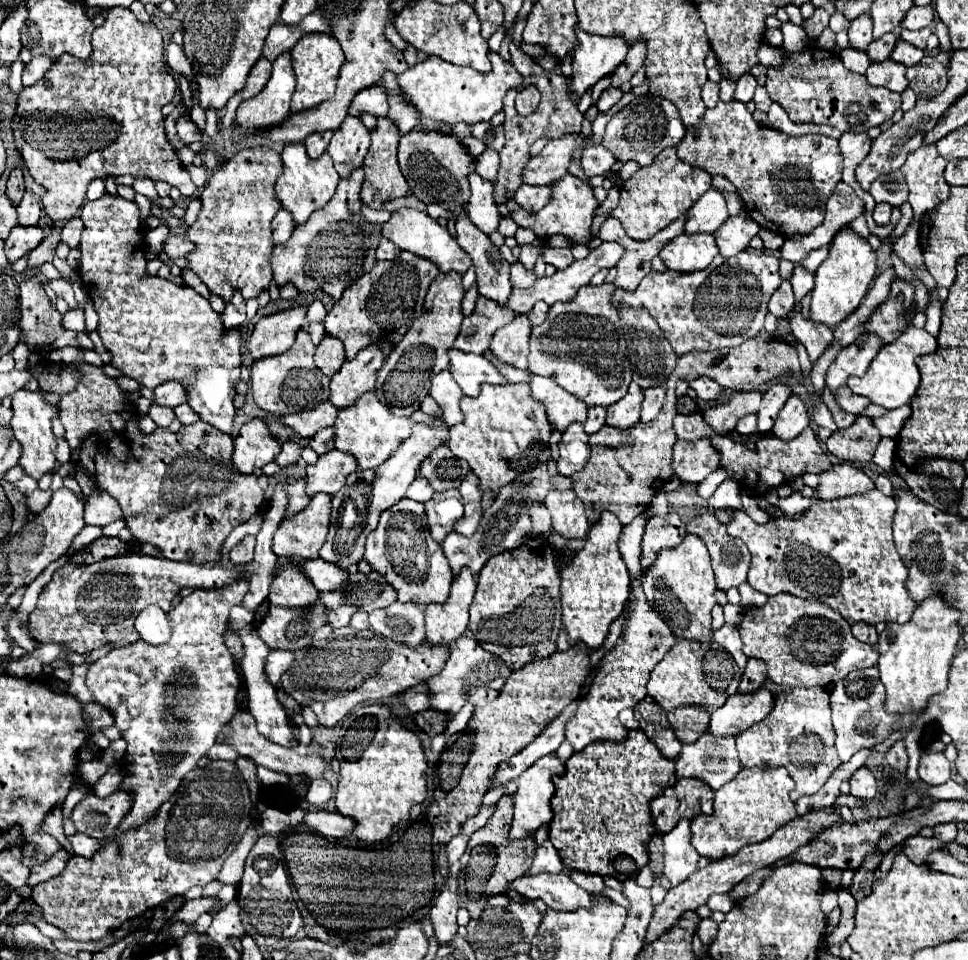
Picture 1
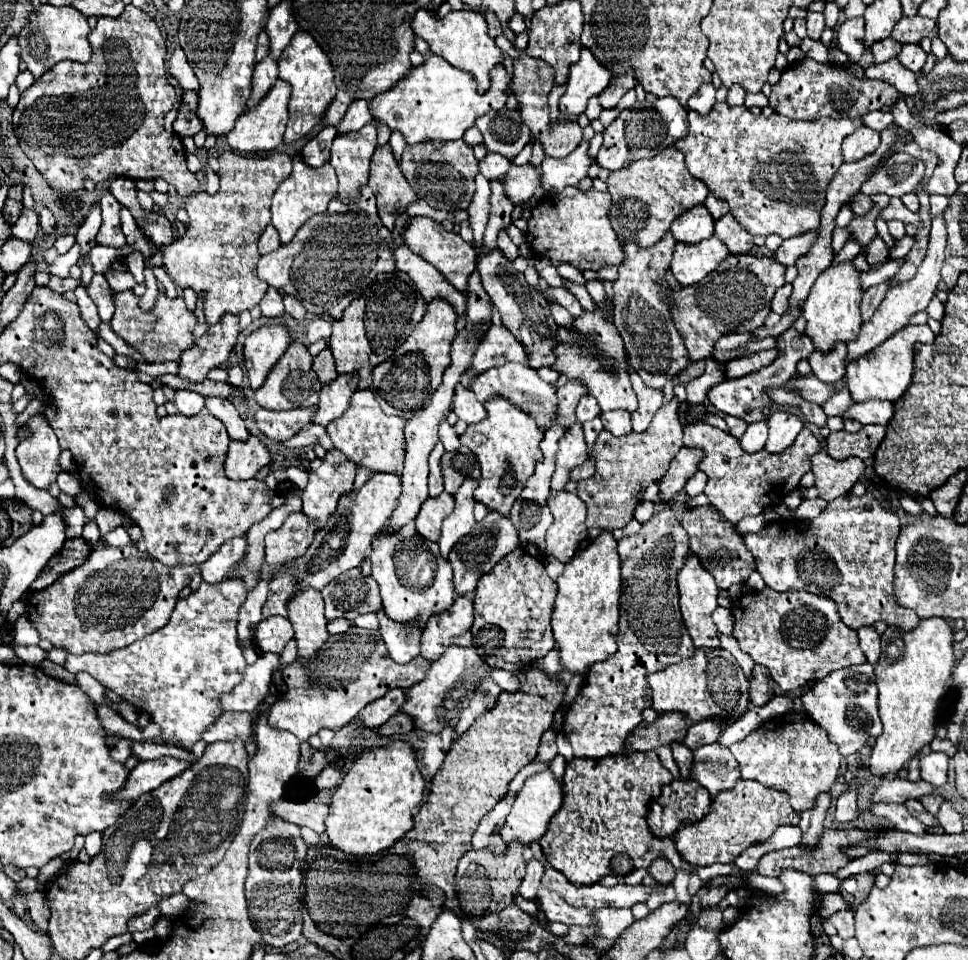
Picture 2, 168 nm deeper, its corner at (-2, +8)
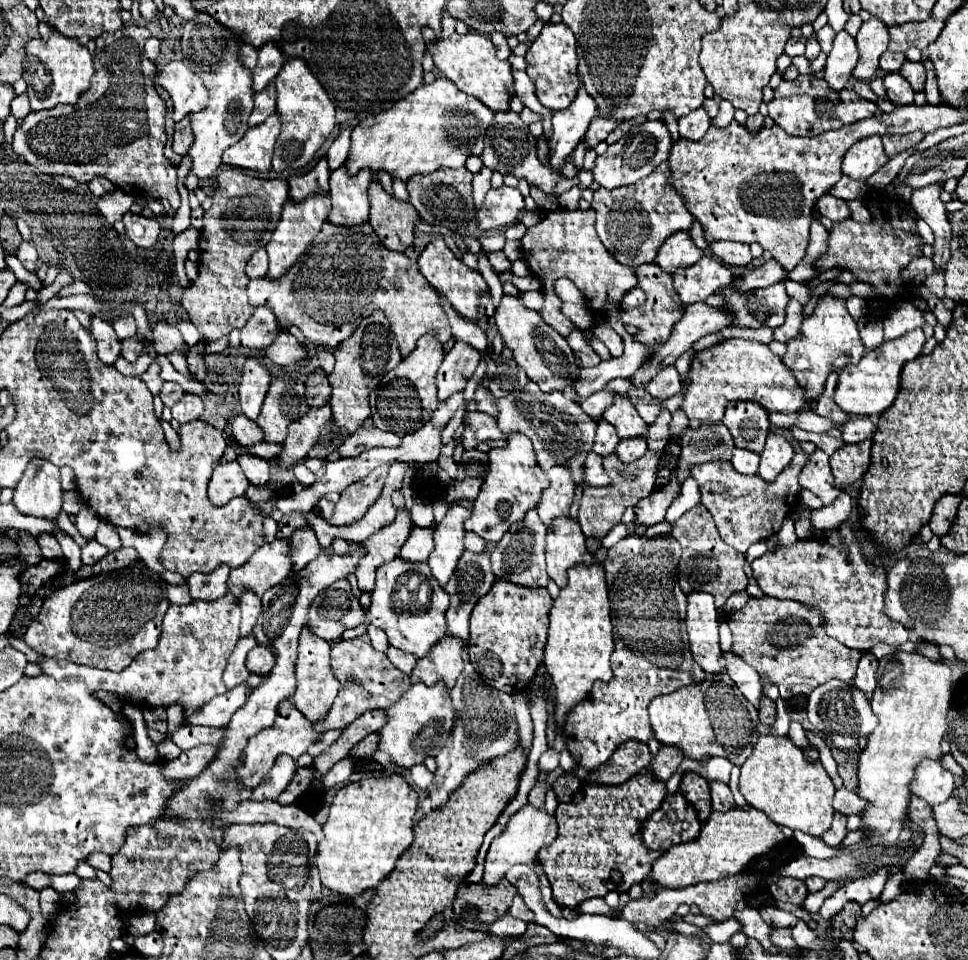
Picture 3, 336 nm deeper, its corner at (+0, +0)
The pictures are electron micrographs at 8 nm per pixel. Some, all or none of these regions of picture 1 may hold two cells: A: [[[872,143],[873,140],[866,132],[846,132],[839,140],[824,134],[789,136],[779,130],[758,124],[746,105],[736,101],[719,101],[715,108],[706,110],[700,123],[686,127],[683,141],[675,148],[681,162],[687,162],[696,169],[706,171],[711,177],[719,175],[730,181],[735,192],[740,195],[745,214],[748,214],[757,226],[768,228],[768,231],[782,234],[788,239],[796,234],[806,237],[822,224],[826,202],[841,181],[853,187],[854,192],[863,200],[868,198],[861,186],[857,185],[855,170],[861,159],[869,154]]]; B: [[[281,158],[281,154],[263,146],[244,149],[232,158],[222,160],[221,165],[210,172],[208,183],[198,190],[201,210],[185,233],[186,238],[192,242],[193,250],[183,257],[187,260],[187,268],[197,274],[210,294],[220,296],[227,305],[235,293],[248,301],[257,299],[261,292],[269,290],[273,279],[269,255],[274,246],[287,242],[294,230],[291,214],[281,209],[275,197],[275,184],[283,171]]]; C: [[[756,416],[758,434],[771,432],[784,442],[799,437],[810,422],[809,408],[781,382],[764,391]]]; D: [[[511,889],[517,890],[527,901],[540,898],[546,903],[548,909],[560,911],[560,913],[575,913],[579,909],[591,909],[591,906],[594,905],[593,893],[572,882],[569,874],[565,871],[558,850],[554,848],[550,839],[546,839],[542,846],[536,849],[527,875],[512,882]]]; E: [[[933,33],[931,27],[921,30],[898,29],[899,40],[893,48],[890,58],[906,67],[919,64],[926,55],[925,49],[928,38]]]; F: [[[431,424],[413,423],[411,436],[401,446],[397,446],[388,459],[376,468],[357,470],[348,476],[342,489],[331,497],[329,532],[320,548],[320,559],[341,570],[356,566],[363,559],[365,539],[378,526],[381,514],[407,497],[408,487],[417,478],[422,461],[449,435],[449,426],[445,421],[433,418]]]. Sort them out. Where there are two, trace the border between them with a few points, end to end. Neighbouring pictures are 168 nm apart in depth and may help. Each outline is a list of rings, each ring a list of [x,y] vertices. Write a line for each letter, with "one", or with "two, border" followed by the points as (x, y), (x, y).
A: two, border (838, 140), (842, 157), (841, 180)
B: two, border (281, 209), (271, 219), (270, 223), (271, 240), (274, 245)
C: two, border (791, 395), (777, 413), (772, 423), (771, 431)
D: two, border (564, 871), (545, 872), (527, 875)
E: two, border (899, 39), (903, 39), (924, 51)
F: one

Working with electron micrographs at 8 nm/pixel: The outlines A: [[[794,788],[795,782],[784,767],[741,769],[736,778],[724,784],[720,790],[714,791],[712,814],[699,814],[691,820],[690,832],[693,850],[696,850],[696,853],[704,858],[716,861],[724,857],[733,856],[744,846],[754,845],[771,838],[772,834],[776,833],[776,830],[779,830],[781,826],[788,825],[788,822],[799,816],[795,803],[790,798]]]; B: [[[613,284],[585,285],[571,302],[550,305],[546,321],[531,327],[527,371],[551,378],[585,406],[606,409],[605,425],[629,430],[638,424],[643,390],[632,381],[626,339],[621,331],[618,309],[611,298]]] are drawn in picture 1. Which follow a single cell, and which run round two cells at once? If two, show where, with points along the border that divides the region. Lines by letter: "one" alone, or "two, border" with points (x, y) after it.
A: one
B: two, border (631, 380), (623, 396), (612, 403), (607, 409)

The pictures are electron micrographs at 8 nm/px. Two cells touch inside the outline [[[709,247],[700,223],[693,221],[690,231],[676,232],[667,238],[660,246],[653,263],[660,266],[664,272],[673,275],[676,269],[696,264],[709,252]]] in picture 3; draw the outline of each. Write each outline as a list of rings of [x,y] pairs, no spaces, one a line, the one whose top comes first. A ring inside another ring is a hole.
[[[693,221],[693,226],[690,228],[690,231],[688,231],[688,234],[690,235],[692,242],[694,242],[700,251],[709,252],[710,246],[708,242],[706,242],[700,223]]]
[[[680,231],[672,234],[672,237],[667,238],[660,246],[653,263],[660,266],[664,272],[673,275],[676,269],[696,264],[705,254],[707,253],[700,251],[692,242],[688,231]]]

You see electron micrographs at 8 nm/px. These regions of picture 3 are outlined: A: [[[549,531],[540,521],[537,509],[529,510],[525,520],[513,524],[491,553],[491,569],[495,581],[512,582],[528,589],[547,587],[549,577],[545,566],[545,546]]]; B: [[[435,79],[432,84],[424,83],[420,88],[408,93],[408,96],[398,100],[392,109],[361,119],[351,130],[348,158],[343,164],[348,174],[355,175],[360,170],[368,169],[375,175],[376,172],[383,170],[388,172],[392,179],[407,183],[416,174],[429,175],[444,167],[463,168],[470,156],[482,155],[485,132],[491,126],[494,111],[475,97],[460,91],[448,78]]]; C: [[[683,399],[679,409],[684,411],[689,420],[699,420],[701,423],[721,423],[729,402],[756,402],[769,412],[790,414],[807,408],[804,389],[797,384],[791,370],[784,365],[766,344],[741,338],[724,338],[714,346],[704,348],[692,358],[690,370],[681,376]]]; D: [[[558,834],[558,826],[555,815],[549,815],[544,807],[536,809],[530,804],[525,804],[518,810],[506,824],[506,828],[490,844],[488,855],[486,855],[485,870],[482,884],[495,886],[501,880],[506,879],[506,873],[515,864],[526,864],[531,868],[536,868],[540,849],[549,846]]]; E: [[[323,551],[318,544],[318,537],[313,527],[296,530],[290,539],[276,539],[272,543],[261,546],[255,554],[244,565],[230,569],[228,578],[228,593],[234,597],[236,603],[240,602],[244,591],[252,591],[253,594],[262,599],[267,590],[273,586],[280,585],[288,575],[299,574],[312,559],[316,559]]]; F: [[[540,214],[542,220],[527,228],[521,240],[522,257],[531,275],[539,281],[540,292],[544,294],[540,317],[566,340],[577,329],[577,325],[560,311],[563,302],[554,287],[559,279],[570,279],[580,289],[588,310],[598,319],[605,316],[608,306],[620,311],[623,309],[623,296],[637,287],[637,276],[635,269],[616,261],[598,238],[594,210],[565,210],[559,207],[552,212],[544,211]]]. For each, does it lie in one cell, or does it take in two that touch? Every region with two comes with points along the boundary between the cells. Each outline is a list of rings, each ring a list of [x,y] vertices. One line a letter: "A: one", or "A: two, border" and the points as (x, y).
A: one
B: one
C: one
D: one
E: two, border (289, 539), (288, 556), (291, 574)
F: one

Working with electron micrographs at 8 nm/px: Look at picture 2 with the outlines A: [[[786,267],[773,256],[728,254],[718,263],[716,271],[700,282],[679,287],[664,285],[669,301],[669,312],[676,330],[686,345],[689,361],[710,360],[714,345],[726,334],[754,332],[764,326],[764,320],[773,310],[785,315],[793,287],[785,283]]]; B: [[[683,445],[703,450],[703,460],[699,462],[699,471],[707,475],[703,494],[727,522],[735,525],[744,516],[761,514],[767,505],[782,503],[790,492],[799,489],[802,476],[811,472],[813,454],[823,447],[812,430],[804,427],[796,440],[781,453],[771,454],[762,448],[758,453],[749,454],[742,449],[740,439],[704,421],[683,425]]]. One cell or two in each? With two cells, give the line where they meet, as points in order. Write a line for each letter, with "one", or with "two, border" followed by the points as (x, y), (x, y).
A: two, border (784, 282), (771, 297), (771, 309)
B: one

